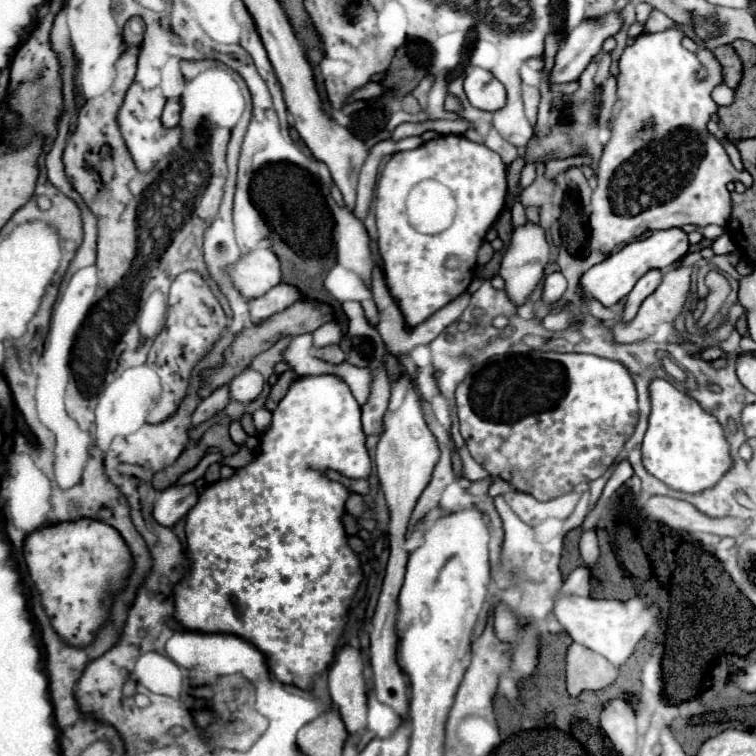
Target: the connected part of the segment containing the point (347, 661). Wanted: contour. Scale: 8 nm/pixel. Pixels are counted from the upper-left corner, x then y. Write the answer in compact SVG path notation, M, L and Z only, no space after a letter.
M343 645L329 667L329 693L351 737L367 725L367 691L359 649Z

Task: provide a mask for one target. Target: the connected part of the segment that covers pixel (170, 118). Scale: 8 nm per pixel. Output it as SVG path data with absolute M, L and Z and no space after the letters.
M167 99L165 109L163 109L163 125L165 127L175 127L179 125L179 115L181 115L181 101L179 99Z

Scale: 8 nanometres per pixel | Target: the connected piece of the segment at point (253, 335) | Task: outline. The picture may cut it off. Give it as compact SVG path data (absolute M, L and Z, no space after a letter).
M299 299L297 303L293 303L291 307L287 307L285 311L269 317L267 323L245 327L243 333L231 345L231 349L225 353L225 365L221 369L213 369L213 371L207 371L205 373L205 387L201 389L201 397L211 395L217 387L229 383L233 377L237 377L239 373L243 373L251 365L251 361L253 361L255 355L259 355L265 349L269 349L281 337L287 337L287 335L295 337L295 335L303 335L303 333L313 333L317 327L321 327L323 323L327 323L331 319L333 319L333 313L331 313L331 307L329 305L319 303L319 301L311 301L311 299Z

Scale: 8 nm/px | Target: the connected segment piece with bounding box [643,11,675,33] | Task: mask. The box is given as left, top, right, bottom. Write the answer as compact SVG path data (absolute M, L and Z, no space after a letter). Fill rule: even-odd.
M653 11L651 19L645 23L643 33L649 33L649 31L661 31L661 29L667 29L667 27L675 27L675 23L673 23L673 21L669 21L669 23L667 23L667 17L665 17L663 13ZM649 27L653 27L653 29L649 29Z

